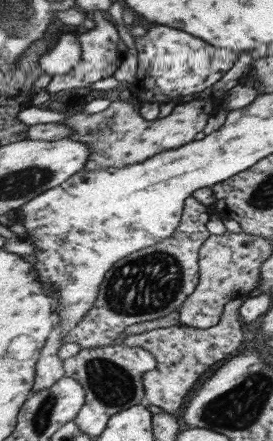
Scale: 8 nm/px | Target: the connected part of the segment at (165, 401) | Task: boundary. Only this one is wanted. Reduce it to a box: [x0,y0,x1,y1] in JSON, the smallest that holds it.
[121,295,247,415]

